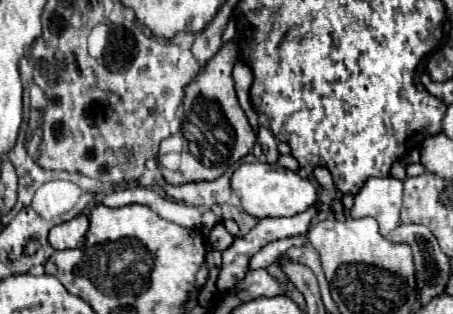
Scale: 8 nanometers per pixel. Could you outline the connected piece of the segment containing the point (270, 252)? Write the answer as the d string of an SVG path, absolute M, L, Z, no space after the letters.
M303 234L303 236L291 236L291 238L281 238L281 240L269 242L267 246L263 246L263 248L251 258L249 268L251 268L251 270L267 268L267 266L271 266L287 248L291 248L291 246L307 246L307 244L309 244L309 242L305 240L305 234Z

